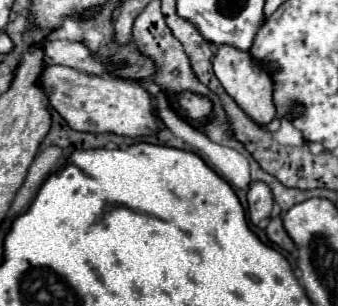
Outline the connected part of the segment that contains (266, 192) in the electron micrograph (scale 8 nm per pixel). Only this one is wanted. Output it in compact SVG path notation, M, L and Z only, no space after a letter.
M253 181L247 193L249 219L253 225L259 225L263 219L269 219L273 207L273 193L263 181Z

